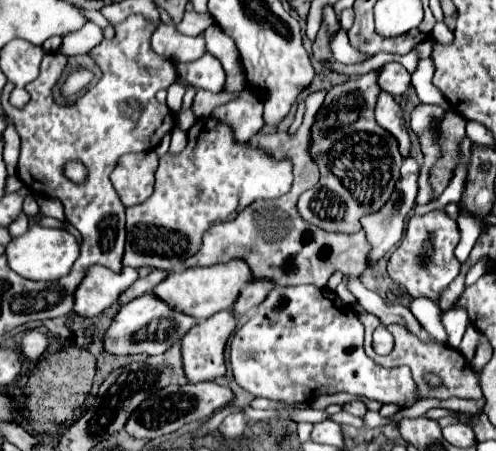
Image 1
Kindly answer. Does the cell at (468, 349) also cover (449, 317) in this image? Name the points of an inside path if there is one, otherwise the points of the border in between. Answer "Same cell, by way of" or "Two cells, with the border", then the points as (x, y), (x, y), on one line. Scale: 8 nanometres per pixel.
Two cells, with the border (458, 350), (463, 335), (465, 334), (465, 331), (467, 330), (467, 327), (470, 324)

